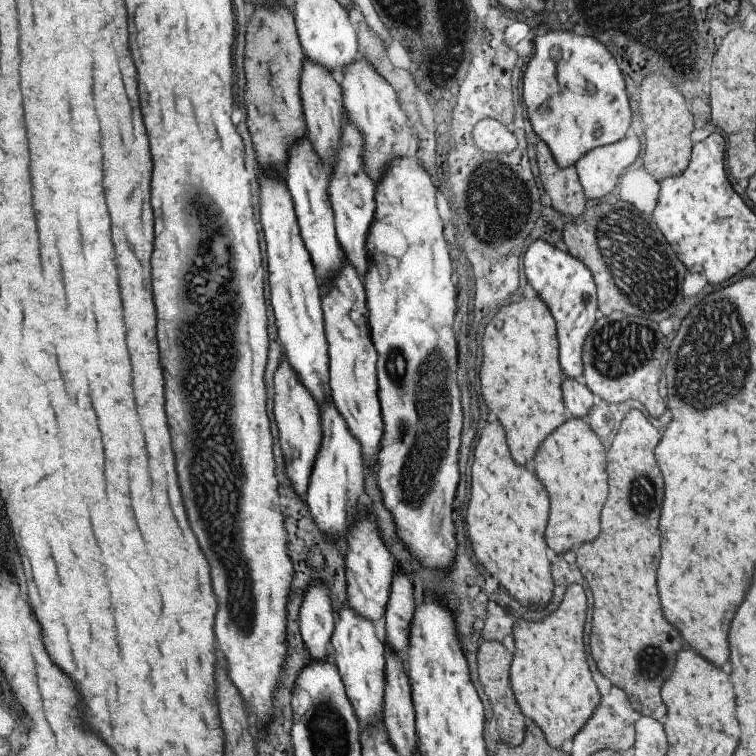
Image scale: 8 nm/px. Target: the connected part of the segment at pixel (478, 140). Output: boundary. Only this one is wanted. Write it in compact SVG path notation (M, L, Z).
M481 120L473 128L473 144L487 154L505 154L517 146L517 140L501 122L497 120Z

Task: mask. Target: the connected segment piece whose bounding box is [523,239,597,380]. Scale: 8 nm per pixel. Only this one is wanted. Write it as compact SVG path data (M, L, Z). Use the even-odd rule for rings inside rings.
M533 240L523 256L523 269L528 282L537 296L547 305L553 317L558 342L559 366L565 374L563 378L574 378L583 372L581 346L585 336L595 324L595 286L593 276L584 264L569 253L550 246L543 240Z

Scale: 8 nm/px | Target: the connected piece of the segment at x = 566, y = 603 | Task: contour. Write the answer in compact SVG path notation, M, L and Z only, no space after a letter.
M569 584L561 598L561 604L549 616L537 622L517 620L511 629L515 651L508 668L509 686L525 720L541 730L545 742L552 749L559 750L563 742L571 740L583 728L583 724L599 704L600 695L591 674L593 666L587 651L584 650L584 644L581 644L585 610L583 588L577 584Z

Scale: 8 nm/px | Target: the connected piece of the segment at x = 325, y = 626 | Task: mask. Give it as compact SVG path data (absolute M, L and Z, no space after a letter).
M319 580L311 582L305 588L298 616L299 632L310 660L321 662L330 658L329 638L334 617L329 590Z

